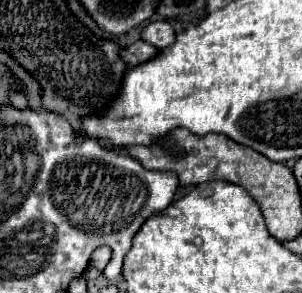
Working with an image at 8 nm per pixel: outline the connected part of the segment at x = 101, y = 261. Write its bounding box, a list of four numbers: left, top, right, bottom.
[89,245,112,272]

